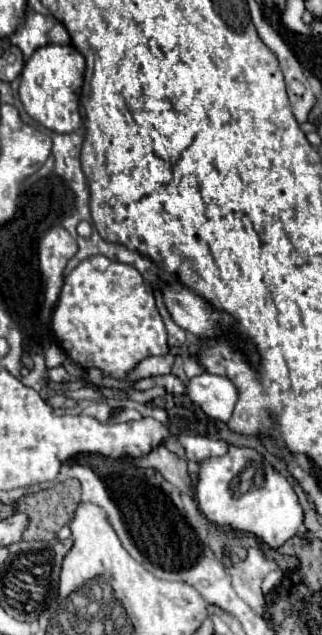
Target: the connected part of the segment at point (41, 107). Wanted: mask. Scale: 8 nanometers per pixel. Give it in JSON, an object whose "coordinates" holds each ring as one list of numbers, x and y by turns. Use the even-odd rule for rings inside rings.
{"coordinates":[[51,43,37,49,25,63,25,69,21,73,19,97,27,115,45,129,55,133,77,131,83,125,79,115,79,93,83,85,83,73,85,73,85,59,73,45,61,47]]}

